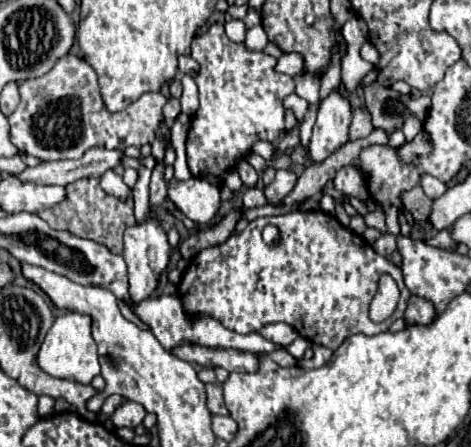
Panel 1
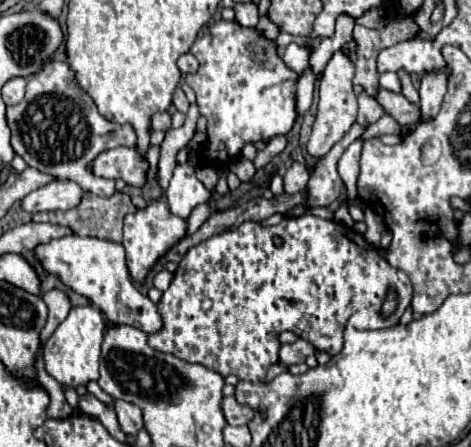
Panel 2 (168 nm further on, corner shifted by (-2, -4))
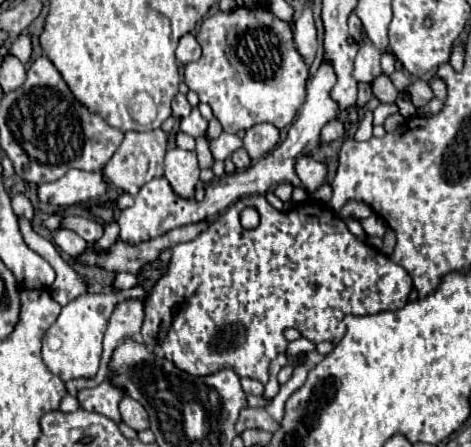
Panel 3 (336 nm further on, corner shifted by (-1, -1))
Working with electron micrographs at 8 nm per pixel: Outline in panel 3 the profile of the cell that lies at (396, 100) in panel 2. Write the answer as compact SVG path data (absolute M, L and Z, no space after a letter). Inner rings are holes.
M423 79L413 81L413 83L405 89L405 95L407 95L407 99L409 99L415 107L425 105L425 103L433 97L433 93L431 93L431 89L429 89L429 83L423 81Z

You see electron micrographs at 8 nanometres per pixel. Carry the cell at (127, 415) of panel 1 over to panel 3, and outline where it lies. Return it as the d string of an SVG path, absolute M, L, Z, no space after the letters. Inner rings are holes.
M123 397L121 403L119 403L119 409L121 409L123 423L129 425L131 429L135 429L135 431L143 431L143 429L149 427L147 411L145 411L143 405L137 403L135 399L131 399L131 397Z

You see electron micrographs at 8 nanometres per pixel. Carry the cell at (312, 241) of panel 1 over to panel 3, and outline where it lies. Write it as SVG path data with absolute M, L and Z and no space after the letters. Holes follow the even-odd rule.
M263 195L243 197L223 211L197 239L175 245L171 263L145 301L143 343L153 349L155 355L163 353L163 357L191 375L209 375L231 367L239 377L267 383L269 363L287 349L283 337L287 327L299 329L309 341L329 341L337 345L345 335L345 315L373 315L401 309L413 289L409 273L381 251L359 241L327 205L305 203L307 205L289 213L281 213L271 207ZM245 207L255 207L261 217L255 229L245 229L239 221ZM167 313L173 313L171 323L163 341L157 341L161 321Z

